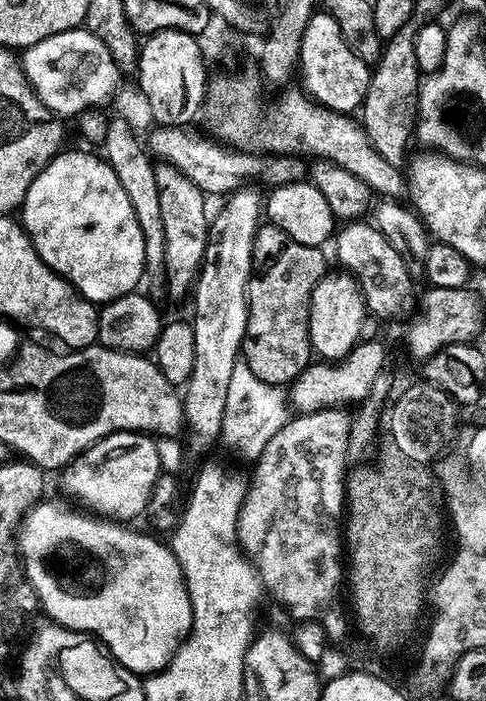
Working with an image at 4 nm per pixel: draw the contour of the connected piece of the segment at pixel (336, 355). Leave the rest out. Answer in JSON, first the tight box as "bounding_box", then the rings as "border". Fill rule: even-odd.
{"bounding_box":[308,271,366,362],"border":[[[329,271],[314,286],[308,319],[308,337],[312,340],[315,355],[328,362],[343,360],[356,347],[360,340],[362,318],[366,314],[364,295],[360,292],[356,277],[347,271],[339,271]]]}

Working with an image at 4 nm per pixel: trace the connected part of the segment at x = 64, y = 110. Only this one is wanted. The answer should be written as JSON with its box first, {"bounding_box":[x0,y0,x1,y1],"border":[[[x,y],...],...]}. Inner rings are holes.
{"bounding_box":[22,26,122,118],"border":[[[83,26],[71,28],[62,34],[54,34],[50,38],[42,38],[42,42],[23,49],[22,71],[31,82],[32,89],[40,96],[40,101],[61,118],[75,118],[88,108],[107,105],[107,100],[109,103],[115,97],[122,84],[120,68],[114,62],[110,50],[106,50],[102,38],[98,38]]]}

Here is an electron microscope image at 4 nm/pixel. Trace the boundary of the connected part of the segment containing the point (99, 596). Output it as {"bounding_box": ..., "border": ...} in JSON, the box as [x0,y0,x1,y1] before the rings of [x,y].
{"bounding_box":[18,502,192,674],"border":[[[41,502],[24,517],[24,522],[20,526],[18,533],[18,547],[24,572],[28,575],[28,580],[32,583],[32,589],[36,592],[36,599],[39,607],[44,608],[44,612],[49,621],[62,625],[75,632],[87,632],[89,636],[95,638],[106,649],[107,655],[111,656],[116,663],[137,674],[151,674],[161,672],[169,662],[176,657],[176,652],[184,645],[184,639],[188,636],[188,631],[192,629],[192,607],[190,606],[190,594],[184,581],[182,570],[178,566],[178,558],[172,553],[171,547],[164,544],[155,535],[147,536],[144,532],[135,532],[132,526],[125,526],[120,522],[113,522],[107,518],[97,518],[92,514],[85,514],[83,511],[75,510],[71,512],[64,504],[47,504]]]}

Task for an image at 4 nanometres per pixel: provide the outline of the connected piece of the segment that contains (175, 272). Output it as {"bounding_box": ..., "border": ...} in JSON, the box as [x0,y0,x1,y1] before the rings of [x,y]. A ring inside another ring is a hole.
{"bounding_box":[155,161,209,295],"border":[[[159,161],[155,168],[158,187],[158,202],[161,203],[162,224],[165,227],[166,254],[164,255],[164,276],[168,278],[170,290],[174,294],[185,295],[199,275],[199,267],[204,259],[208,244],[209,213],[206,214],[205,193],[194,186],[190,178],[173,164]]]}

